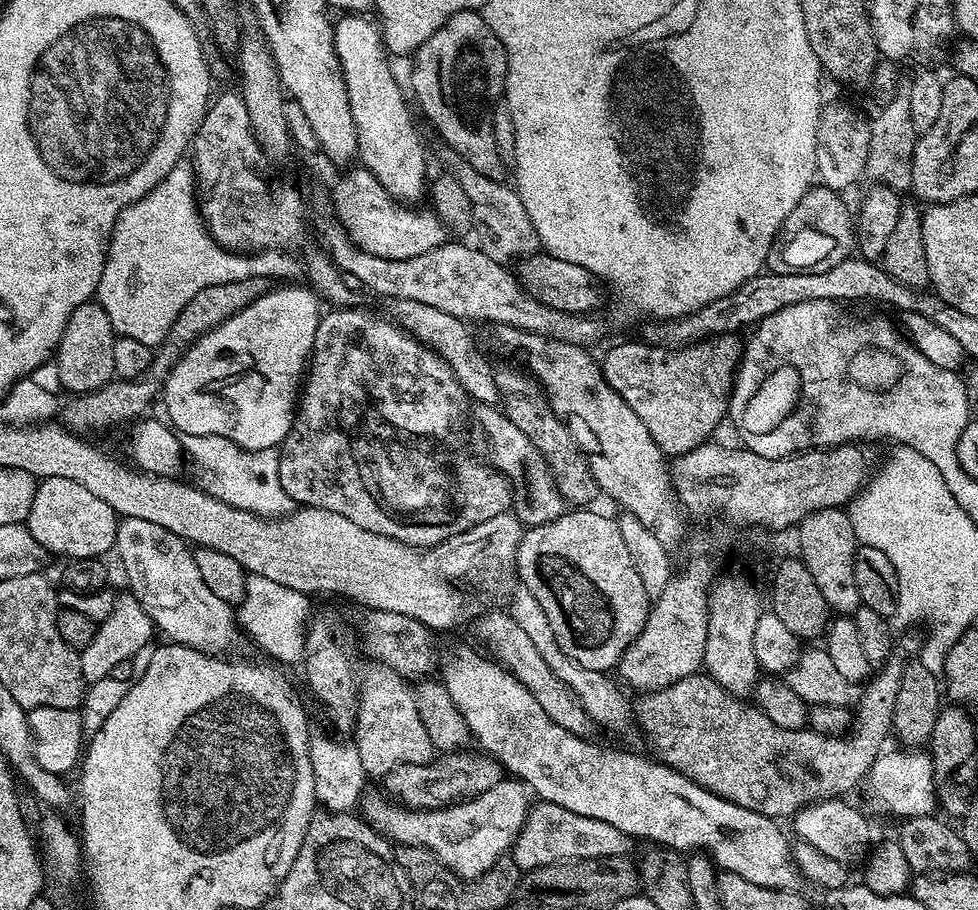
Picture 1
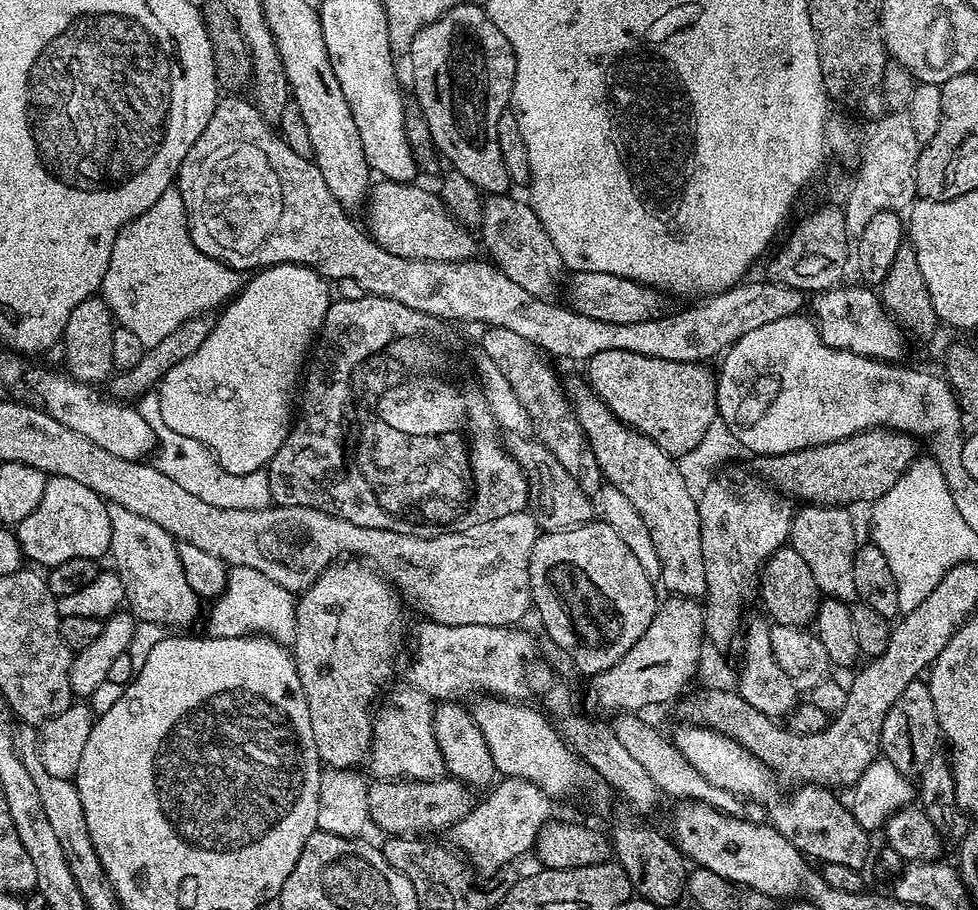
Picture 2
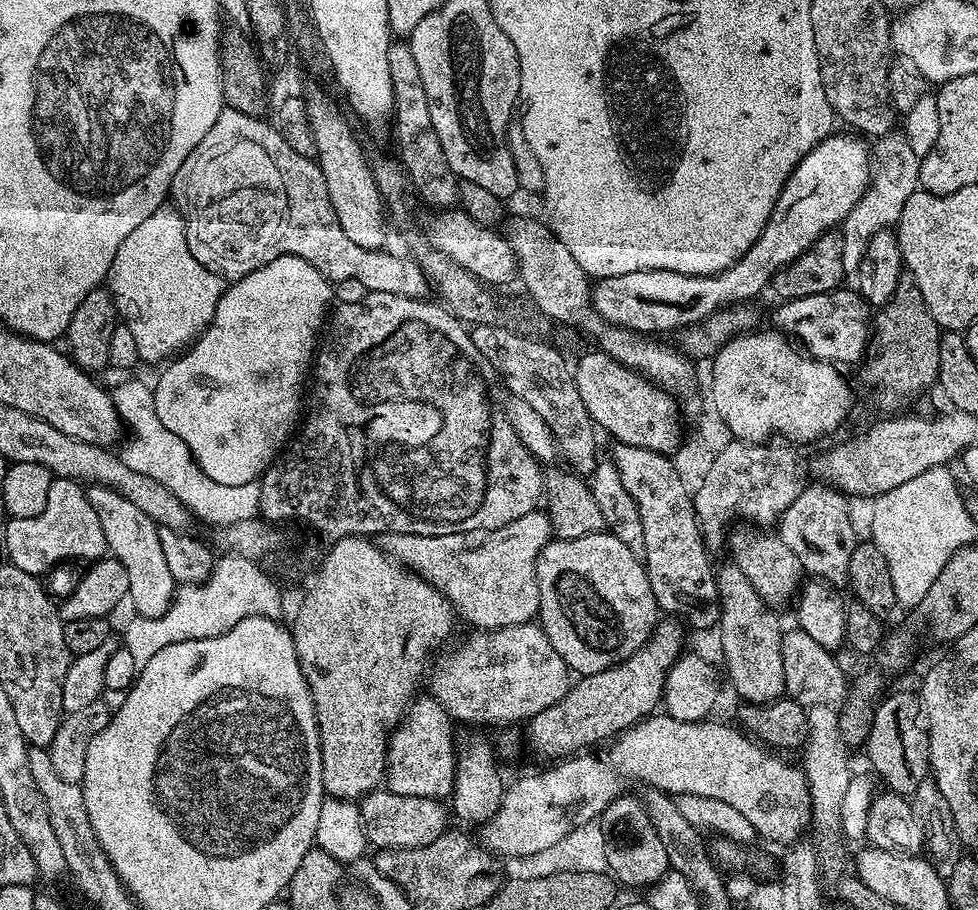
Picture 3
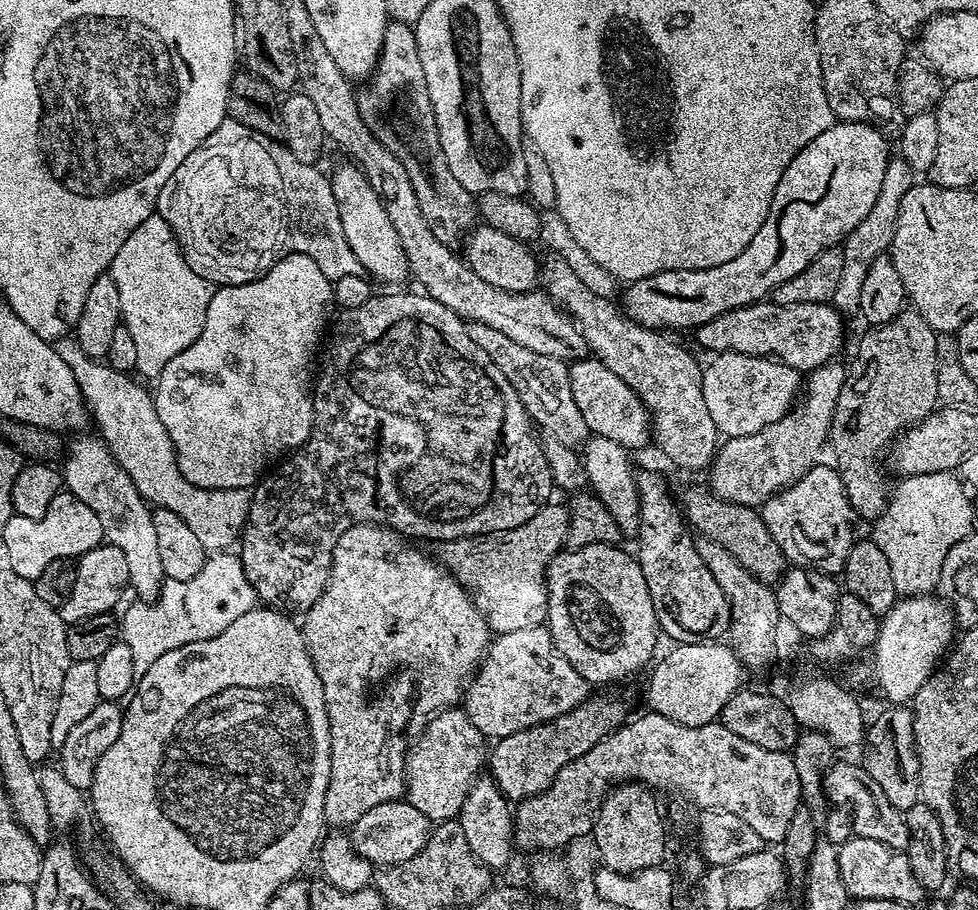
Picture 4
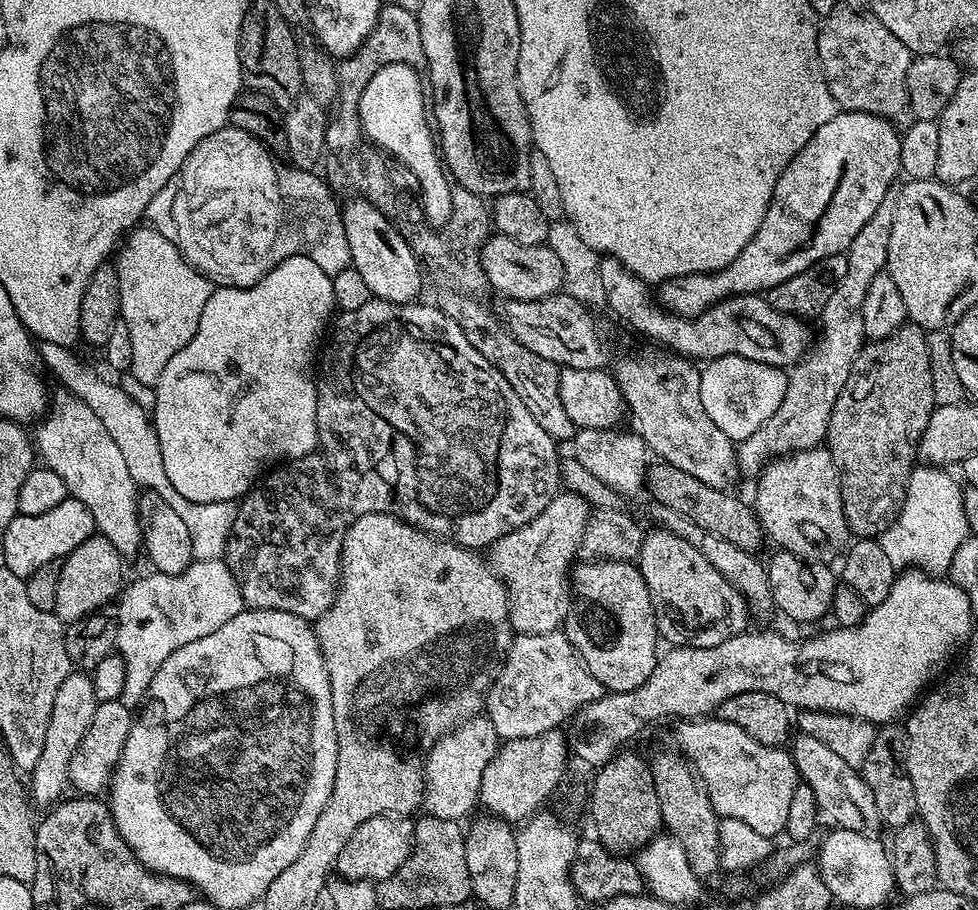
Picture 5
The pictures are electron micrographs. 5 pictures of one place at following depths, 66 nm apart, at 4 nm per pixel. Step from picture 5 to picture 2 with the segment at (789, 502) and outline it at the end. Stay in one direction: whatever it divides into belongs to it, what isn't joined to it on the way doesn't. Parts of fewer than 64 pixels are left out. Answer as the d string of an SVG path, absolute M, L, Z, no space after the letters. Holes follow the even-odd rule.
M813 504L804 506L792 518L790 545L802 554L803 561L810 566L814 580L825 597L852 602L856 600L854 590L854 554L858 547L856 524L847 507Z

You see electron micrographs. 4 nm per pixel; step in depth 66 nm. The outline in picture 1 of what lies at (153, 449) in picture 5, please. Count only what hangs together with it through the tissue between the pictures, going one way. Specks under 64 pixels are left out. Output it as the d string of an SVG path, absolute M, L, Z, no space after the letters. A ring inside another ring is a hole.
M184 436L182 448L200 467L199 487L236 509L246 510L265 518L288 515L298 504L286 494L278 481L279 451L246 451L221 436Z

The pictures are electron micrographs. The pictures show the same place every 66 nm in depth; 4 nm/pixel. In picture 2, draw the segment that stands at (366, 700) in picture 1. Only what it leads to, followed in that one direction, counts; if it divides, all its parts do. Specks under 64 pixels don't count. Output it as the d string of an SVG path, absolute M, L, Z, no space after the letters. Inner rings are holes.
M411 686L391 692L387 693L388 701L386 696L374 712L370 749L370 764L372 760L373 772L371 775L378 780L441 779L446 769L442 750L438 750L438 742L434 738L432 697Z

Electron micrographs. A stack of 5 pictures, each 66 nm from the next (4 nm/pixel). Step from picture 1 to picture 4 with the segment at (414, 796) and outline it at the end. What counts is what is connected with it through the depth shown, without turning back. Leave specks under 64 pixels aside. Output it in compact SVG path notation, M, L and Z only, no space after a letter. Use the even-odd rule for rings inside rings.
M407 799L387 800L371 810L366 810L358 822L351 825L349 837L354 851L359 857L374 866L392 867L414 858L422 846L426 846L430 831L430 821L422 810L408 803Z

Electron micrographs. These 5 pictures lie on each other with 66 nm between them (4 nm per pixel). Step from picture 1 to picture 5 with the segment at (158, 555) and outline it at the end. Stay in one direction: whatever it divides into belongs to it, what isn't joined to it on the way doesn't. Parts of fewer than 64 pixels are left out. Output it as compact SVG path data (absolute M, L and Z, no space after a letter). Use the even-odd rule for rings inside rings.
M60 390L35 428L34 448L39 459L41 456L46 467L66 482L69 497L90 510L96 532L105 536L121 557L129 558L135 552L139 553L144 543L144 531L140 529L138 485L134 478L130 478L130 469L126 467L114 438L110 438L106 426L102 426L102 418L98 418L98 414L94 414L94 410L73 392Z

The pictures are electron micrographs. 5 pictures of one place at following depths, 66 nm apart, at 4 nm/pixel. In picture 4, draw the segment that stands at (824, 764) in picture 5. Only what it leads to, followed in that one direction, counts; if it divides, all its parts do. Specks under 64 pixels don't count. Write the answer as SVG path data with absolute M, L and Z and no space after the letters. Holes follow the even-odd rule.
M833 763L824 773L824 794L829 801L836 804L848 804L850 828L862 838L874 838L874 842L882 842L897 850L908 847L908 832L905 813L899 808L890 806L886 794L882 794L882 786L870 778L870 774L859 763ZM852 811L852 812L851 812Z

